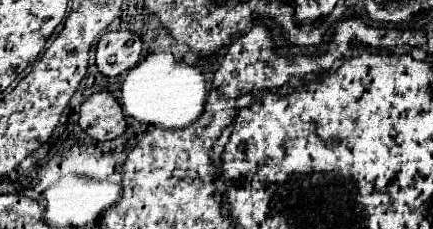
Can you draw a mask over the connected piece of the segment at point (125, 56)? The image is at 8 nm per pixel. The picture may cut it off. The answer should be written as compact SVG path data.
M115 30L101 36L97 42L97 68L105 76L119 76L125 70L131 70L141 56L141 36Z

